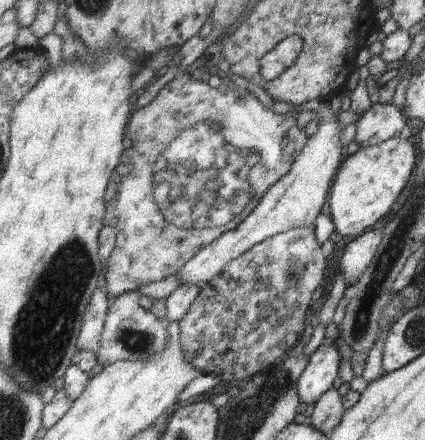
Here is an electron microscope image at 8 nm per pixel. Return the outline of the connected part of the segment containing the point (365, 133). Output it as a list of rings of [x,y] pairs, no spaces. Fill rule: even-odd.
[[[383,101],[376,102],[357,119],[354,140],[360,149],[373,147],[391,137],[399,137],[403,125],[405,119],[397,107]]]

